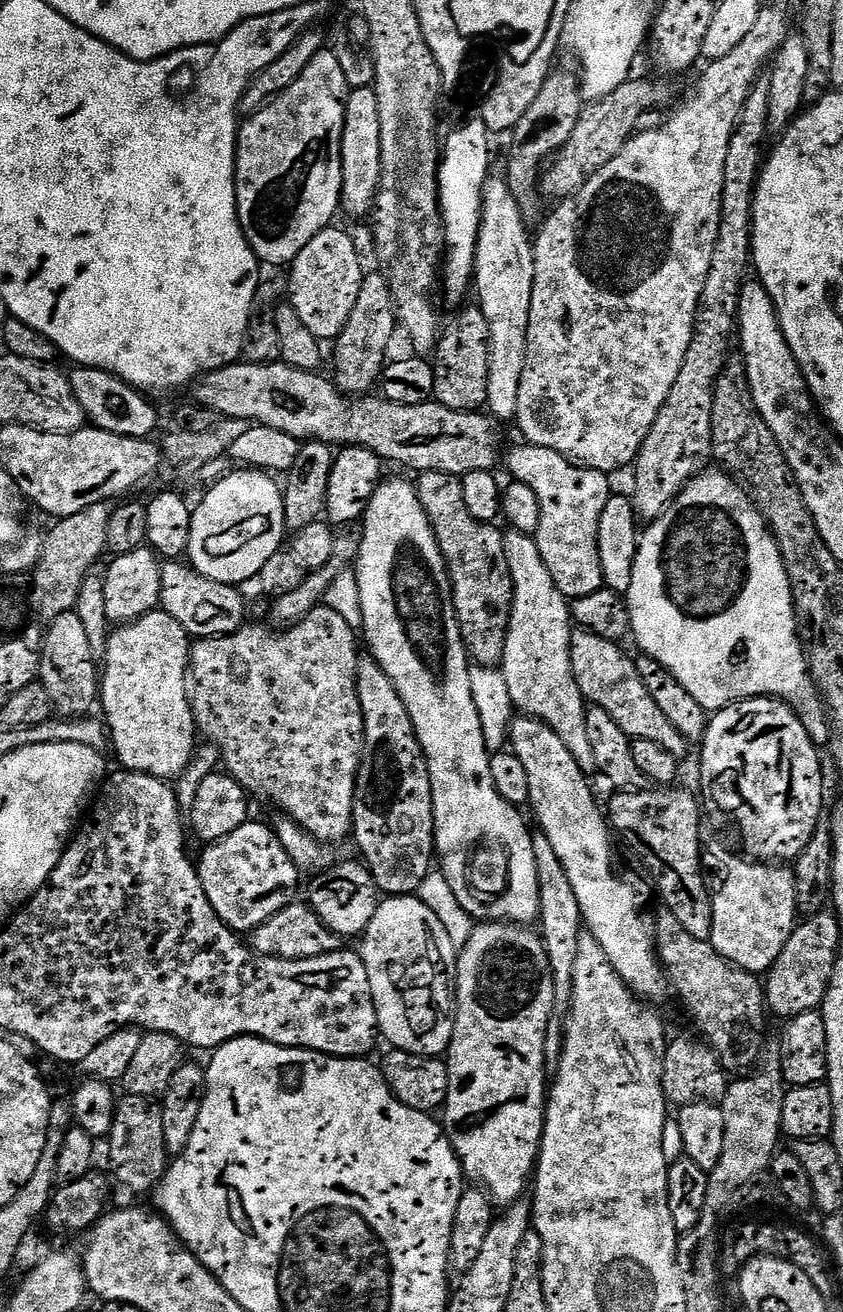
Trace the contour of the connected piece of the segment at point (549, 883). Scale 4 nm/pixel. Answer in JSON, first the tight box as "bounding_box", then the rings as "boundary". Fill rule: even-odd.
{"bounding_box":[532,830,582,1006],"boundary":[[[539,830],[533,831],[532,845],[534,846],[534,862],[538,870],[538,890],[540,891],[540,915],[538,917],[540,929],[538,932],[548,955],[552,981],[556,984],[557,1005],[568,1006],[572,1002],[572,979],[578,962],[578,946],[582,935],[578,898],[574,898],[570,878],[566,878],[566,870],[562,870],[562,862],[558,854],[554,854],[554,846],[550,846],[546,834]]]}

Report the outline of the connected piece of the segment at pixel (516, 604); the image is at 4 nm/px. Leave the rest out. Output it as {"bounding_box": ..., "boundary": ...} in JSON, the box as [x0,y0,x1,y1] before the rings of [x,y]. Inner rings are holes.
{"bounding_box":[502,531,595,773],"boundary":[[[509,531],[504,538],[504,549],[512,579],[512,617],[502,671],[506,686],[510,686],[512,703],[524,711],[521,713],[525,717],[535,718],[554,730],[566,750],[574,754],[574,762],[578,762],[582,771],[595,773],[594,750],[590,750],[590,738],[586,738],[586,701],[572,673],[574,621],[570,601],[554,586],[533,537]]]}

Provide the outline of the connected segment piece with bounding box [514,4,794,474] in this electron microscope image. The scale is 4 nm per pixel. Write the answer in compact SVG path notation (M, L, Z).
M772 4L769 8L768 5L761 7L758 22L754 22L750 34L742 38L740 45L729 56L711 61L707 65L708 69L701 74L692 97L665 122L664 128L656 128L653 132L641 131L633 135L624 149L602 171L593 174L574 198L561 203L557 207L560 209L548 221L545 219L539 225L540 233L535 233L532 250L534 290L530 298L526 362L522 370L522 382L518 386L518 410L514 421L515 427L520 427L521 434L528 439L525 441L531 447L557 452L579 467L592 468L595 472L605 474L613 474L612 472L626 467L627 464L629 467L635 461L636 455L644 445L646 434L650 434L674 386L674 378L678 378L678 370L682 370L686 350L690 350L698 302L706 286L706 274L710 274L710 258L714 258L714 242L718 242L718 226L722 214L722 174L726 174L726 150L730 150L730 138L742 114L742 106L752 92L753 84L757 83L759 76L756 75L760 71L761 73L765 71L766 65L793 32L794 12L786 5Z

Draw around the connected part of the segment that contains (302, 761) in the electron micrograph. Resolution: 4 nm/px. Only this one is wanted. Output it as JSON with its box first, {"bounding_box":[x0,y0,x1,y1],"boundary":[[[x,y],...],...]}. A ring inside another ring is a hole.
{"bounding_box":[188,606,364,846],"boundary":[[[318,606],[299,624],[289,627],[281,636],[275,636],[264,628],[245,626],[233,636],[222,636],[215,640],[200,640],[191,649],[188,661],[188,701],[192,703],[192,716],[196,719],[196,727],[220,751],[224,759],[227,775],[235,778],[244,787],[245,793],[253,797],[261,796],[269,800],[278,811],[303,832],[320,841],[325,846],[340,844],[353,835],[352,811],[354,810],[354,794],[356,779],[360,773],[360,758],[364,755],[364,719],[360,706],[360,688],[356,684],[356,671],[360,668],[360,660],[356,657],[357,629],[346,626],[346,622],[334,610],[327,606]]]}

